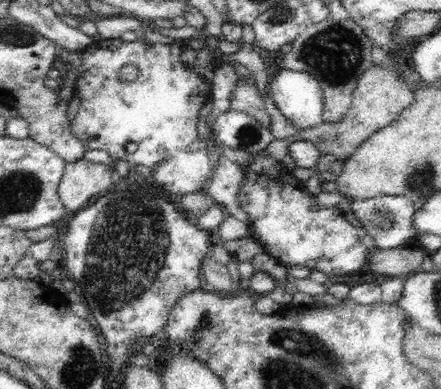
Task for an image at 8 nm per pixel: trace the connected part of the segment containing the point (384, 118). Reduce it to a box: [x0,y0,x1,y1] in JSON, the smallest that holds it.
[288,64,415,161]

